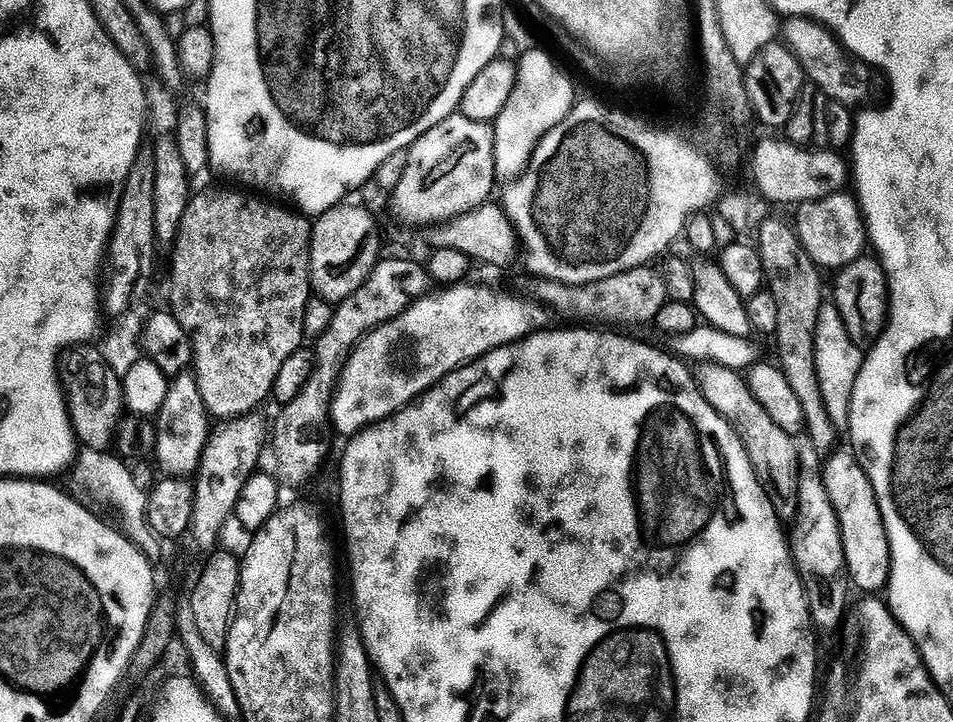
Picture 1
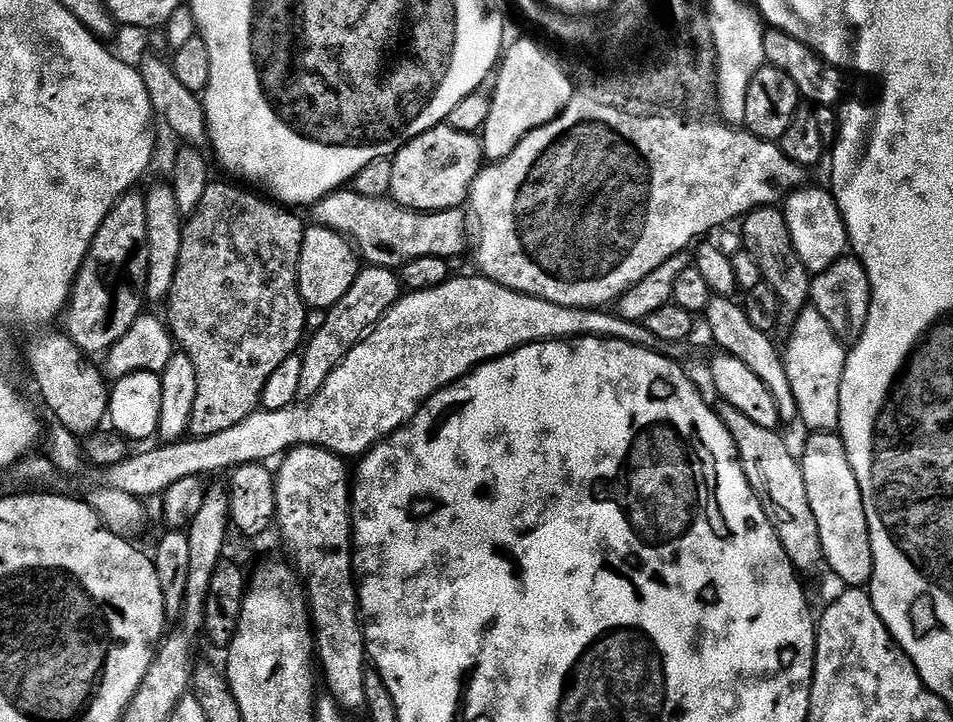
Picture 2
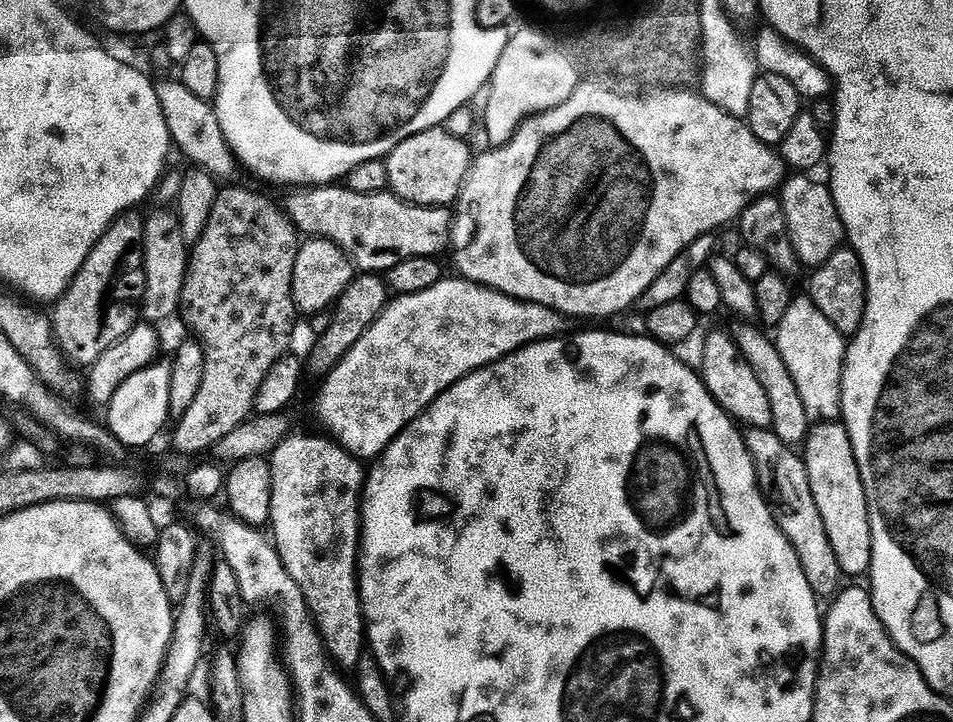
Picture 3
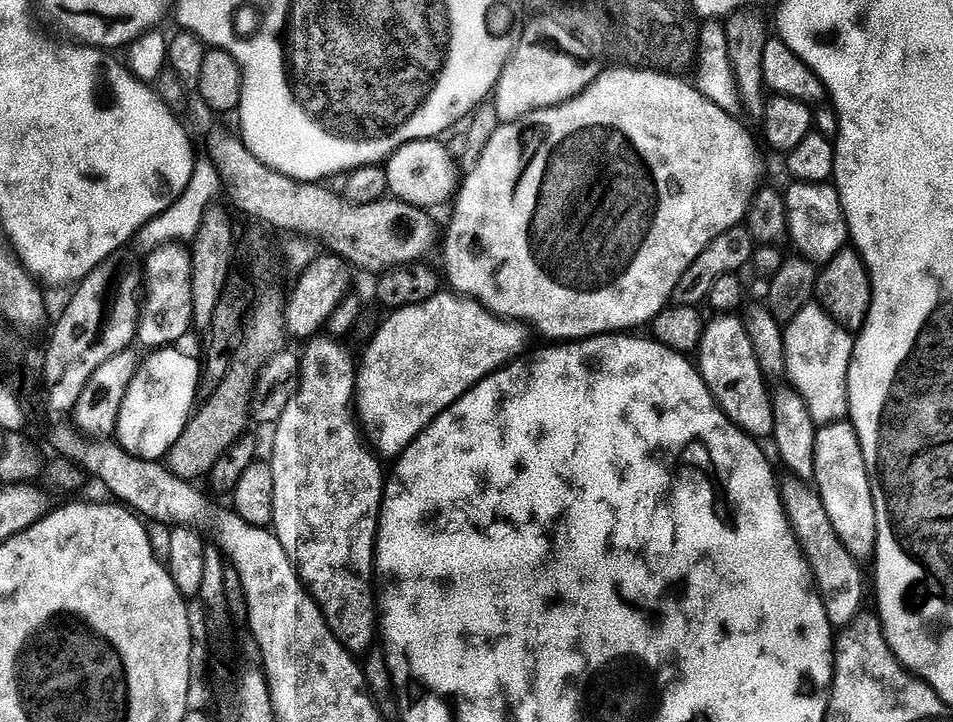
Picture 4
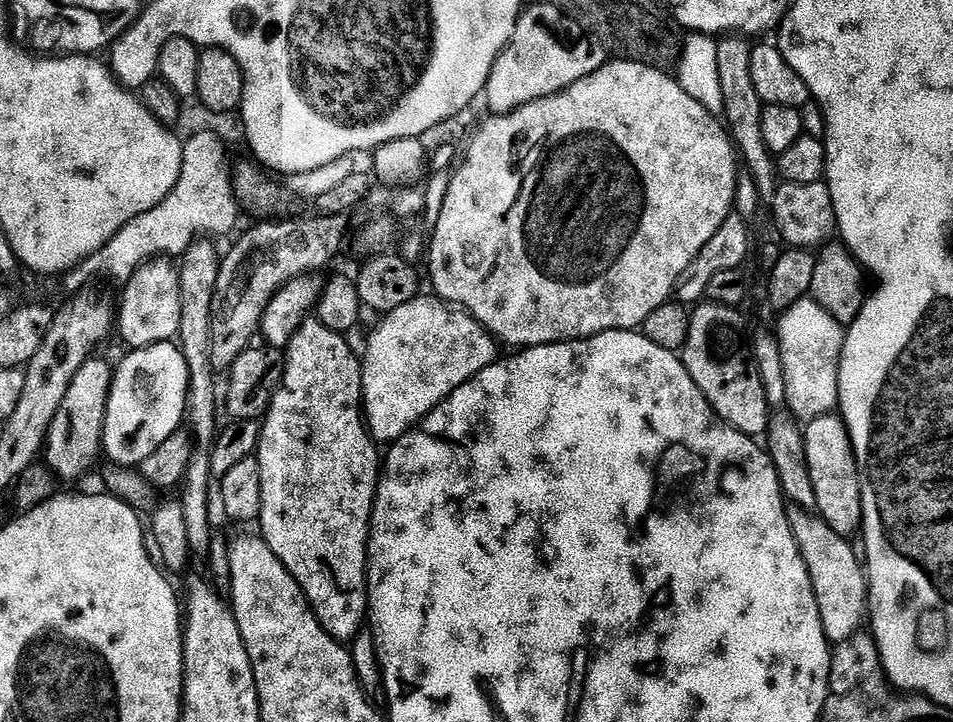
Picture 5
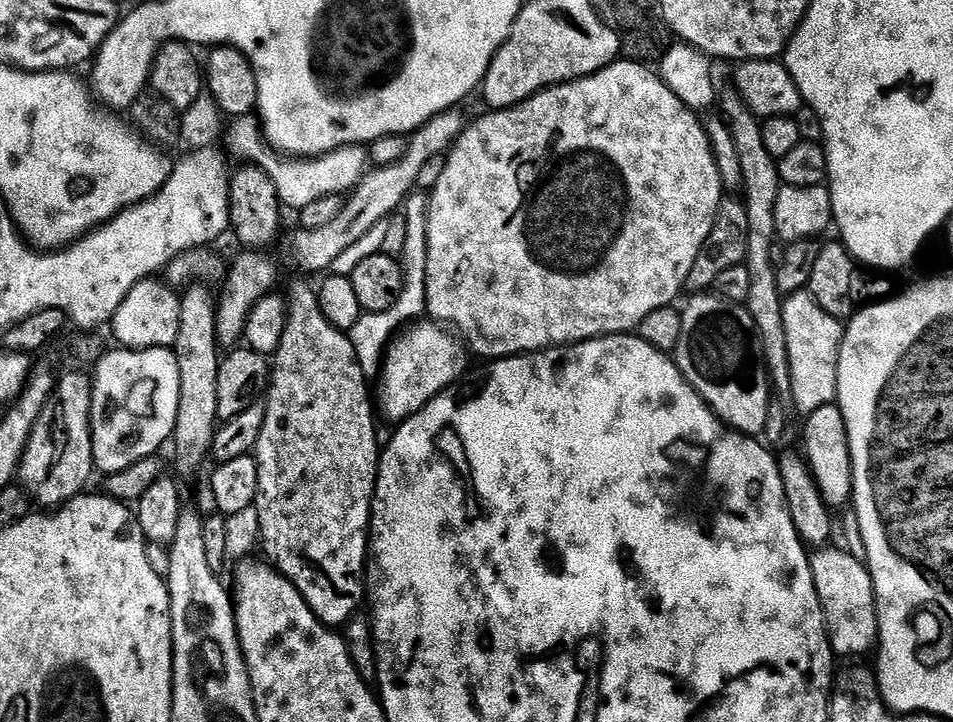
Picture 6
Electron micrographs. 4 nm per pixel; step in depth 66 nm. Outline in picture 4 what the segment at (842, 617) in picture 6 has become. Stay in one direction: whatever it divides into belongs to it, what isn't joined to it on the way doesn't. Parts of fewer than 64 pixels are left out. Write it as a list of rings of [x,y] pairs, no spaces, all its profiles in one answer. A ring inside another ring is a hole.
[[[792,476],[786,477],[786,480],[780,480],[778,484],[778,495],[780,503],[784,505],[784,515],[792,526],[792,534],[796,543],[802,549],[807,563],[810,564],[816,560],[816,567],[810,572],[820,572],[820,581],[815,583],[818,588],[824,584],[842,584],[847,590],[853,590],[860,584],[860,572],[857,563],[852,559],[842,546],[840,539],[834,534],[834,528],[830,526],[830,520],[826,518],[826,512],[822,506],[819,496],[811,487],[808,488],[803,479]]]

